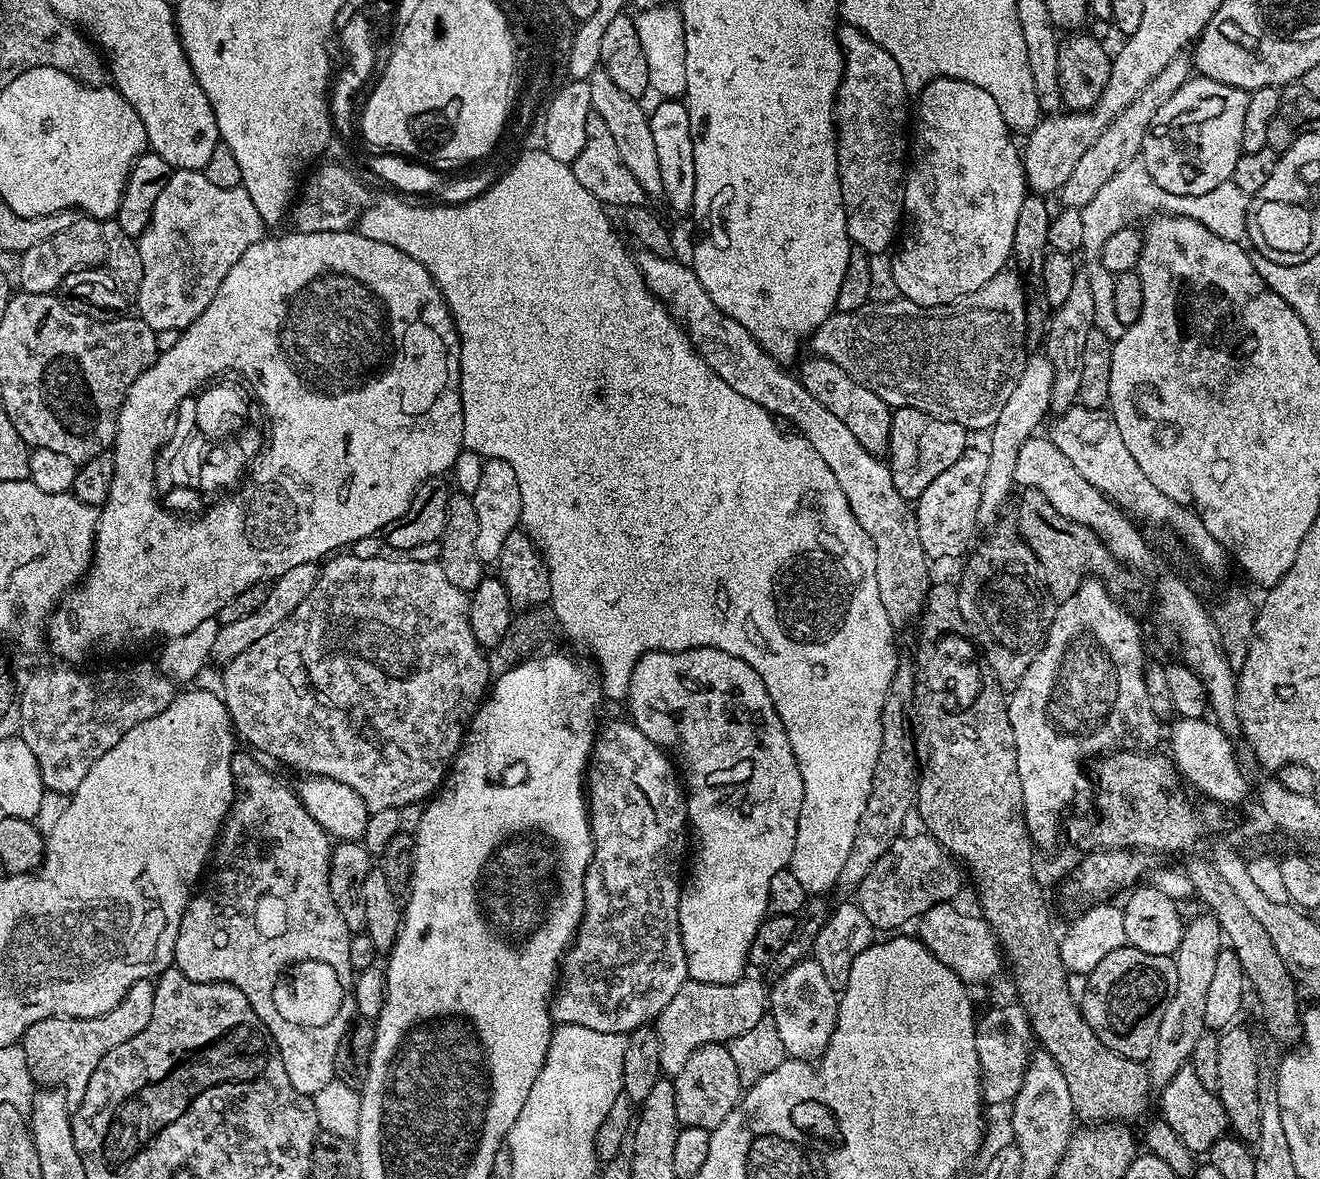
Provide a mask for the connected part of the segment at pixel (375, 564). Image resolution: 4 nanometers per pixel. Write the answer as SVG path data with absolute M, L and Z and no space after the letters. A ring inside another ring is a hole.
M351 554L333 555L321 567L314 590L310 590L310 594L298 602L296 609L278 626L274 626L270 634L258 638L250 650L242 650L238 658L228 661L222 668L222 699L237 737L243 743L245 740L249 749L257 753L265 752L270 759L281 760L286 767L304 772L300 774L325 776L340 782L342 786L350 786L350 790L357 792L362 802L366 802L368 809L373 812L387 808L400 809L408 803L427 801L443 785L452 759L456 757L456 751L464 740L465 731L490 688L485 649L474 638L474 630L470 630L469 593L452 585L440 563L435 560L414 562L407 558L394 559L391 555L367 559L356 558Z

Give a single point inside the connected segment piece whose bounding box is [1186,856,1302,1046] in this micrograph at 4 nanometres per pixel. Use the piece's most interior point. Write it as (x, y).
(1265, 971)

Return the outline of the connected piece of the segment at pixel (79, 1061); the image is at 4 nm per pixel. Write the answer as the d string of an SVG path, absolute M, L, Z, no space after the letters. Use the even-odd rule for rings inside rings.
M140 980L106 1014L98 1018L42 1018L42 1022L34 1022L30 1030L26 1030L22 1047L26 1054L26 1066L30 1070L33 1081L37 1085L55 1088L64 1094L69 1105L82 1102L82 1094L86 1094L86 1086L90 1082L90 1074L98 1070L98 1062L106 1058L106 1054L114 1046L122 1046L122 1042L130 1042L134 1034L142 1034L146 1030L146 1022L150 1022L150 1014L154 1014L154 990L152 980Z

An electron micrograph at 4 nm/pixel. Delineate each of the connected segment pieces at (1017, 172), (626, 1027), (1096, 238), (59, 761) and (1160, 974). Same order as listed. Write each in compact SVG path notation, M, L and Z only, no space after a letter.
M938 78L932 80L918 93L917 102L914 104L914 124L916 120L916 144L921 148L920 157L916 160L916 165L907 169L904 177L904 211L903 219L906 227L902 232L904 245L900 249L895 249L892 256L892 269L894 270L894 282L896 291L903 299L921 304L927 308L933 308L939 304L951 304L952 301L960 299L961 296L969 296L976 292L990 278L994 278L1000 272L1005 271L1012 254L1012 243L1014 242L1014 225L1018 223L1018 209L1022 207L1022 202L1026 195L1026 181L1024 179L1024 161L1018 148L1012 145L1013 137L1010 135L1008 123L1002 118L1002 110L998 110L998 102L982 90L982 86L974 86L974 82L962 82L958 78Z
M612 720L605 728L603 725L592 741L592 754L586 769L586 822L592 828L592 860L584 869L584 917L579 920L575 937L562 961L562 983L555 989L550 1005L553 1021L557 1025L573 1024L586 1026L586 1030L621 1034L633 1032L655 1021L660 1012L670 1006L670 998L674 998L674 994L678 994L678 990L682 990L682 986L690 979L678 922L682 891L680 863L684 860L684 843L690 840L686 831L689 827L686 792L678 779L673 761L664 749L650 742L650 738L646 738L646 734L642 734L642 730L638 730L635 724L624 720Z
M1137 158L1126 162L1126 166L1122 166L1122 170L1118 170L1114 174L1114 178L1110 178L1110 182L1106 182L1102 186L1102 190L1098 190L1098 194L1094 194L1094 198L1090 198L1090 202L1086 202L1086 206L1080 209L1082 214L1080 252L1082 257L1084 256L1082 274L1086 278L1086 282L1090 282L1090 294L1094 298L1094 326L1113 342L1124 333L1126 326L1122 322L1118 322L1114 310L1114 274L1110 270L1106 270L1102 259L1104 243L1106 238L1110 238L1112 234L1118 234L1118 230L1136 222L1132 220L1138 219L1143 214L1144 208L1148 214L1165 211L1168 197L1168 192L1162 190L1162 186L1158 186L1154 182L1154 178L1150 178L1150 170L1146 170L1143 159Z
M155 663L152 664L132 664L129 668L100 668L97 672L83 672L80 666L60 666L64 668L44 668L41 672L36 672L24 684L24 693L22 691L18 696L18 708L20 706L20 729L18 735L21 740L26 742L26 746L30 746L30 751L34 754L34 758L38 758L38 770L42 774L42 782L45 789L50 792L63 792L70 794L78 786L78 782L82 782L82 778L86 778L86 774L90 770L90 766L94 766L94 762L98 762L98 758L102 758L102 754L106 754L106 750L110 750L110 746L114 746L114 742L118 742L122 738L122 734L126 734L126 730L130 730L134 726L138 726L138 722L146 722L146 718L154 718L154 714L160 714L162 710L166 710L166 706L170 706L170 702L178 695L178 688L173 681L169 680Z
M1125 946L1102 958L1102 962L1087 974L1087 979L1086 994L1079 1005L1090 1030L1094 1030L1094 1034L1098 1034L1098 1038L1102 1038L1102 1042L1110 1046L1110 1050L1114 1050L1118 1055L1128 1060L1147 1061L1154 1046L1154 1038L1158 1035L1162 1014L1166 1014L1166 1006L1170 1006L1170 998L1174 998L1174 986L1178 986L1175 959L1162 954L1146 954L1137 948Z

